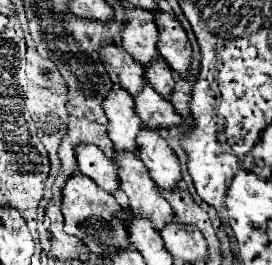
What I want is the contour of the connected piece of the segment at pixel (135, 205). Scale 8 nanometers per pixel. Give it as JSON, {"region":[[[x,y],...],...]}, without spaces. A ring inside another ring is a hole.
{"region":[[[115,153],[113,161],[119,167],[121,189],[129,197],[131,213],[163,225],[177,223],[173,215],[173,207],[161,195],[159,187],[155,185],[147,167],[139,157],[131,157],[131,153]]]}

